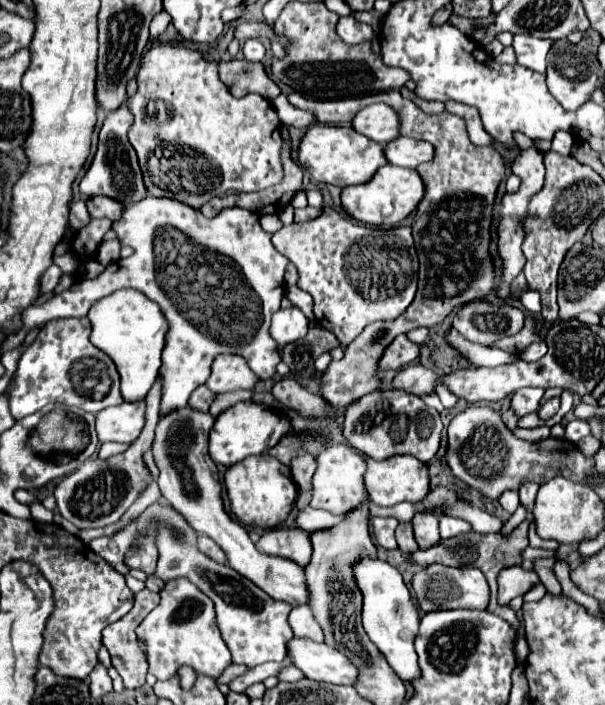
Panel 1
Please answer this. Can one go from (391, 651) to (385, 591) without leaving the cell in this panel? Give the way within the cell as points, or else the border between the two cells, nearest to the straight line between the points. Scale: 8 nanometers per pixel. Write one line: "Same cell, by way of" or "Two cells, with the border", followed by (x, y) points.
Same cell, by way of (391, 623)

